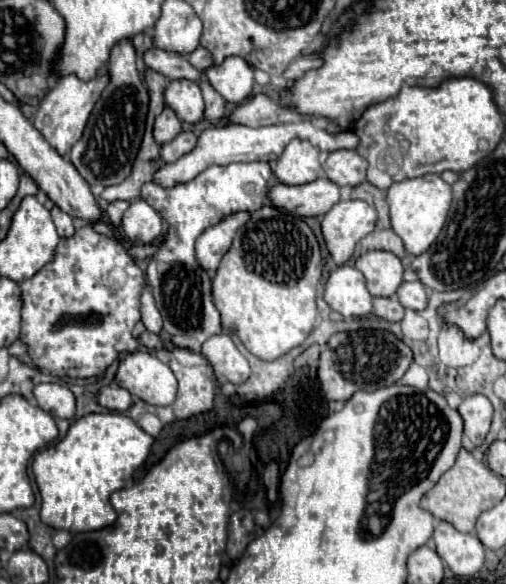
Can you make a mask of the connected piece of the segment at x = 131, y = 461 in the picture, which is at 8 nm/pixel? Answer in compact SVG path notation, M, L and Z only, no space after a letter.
M105 412L75 420L63 440L41 450L31 464L41 492L41 520L55 530L91 532L117 520L109 496L125 484L123 468L139 468L149 454L153 438L129 416Z

